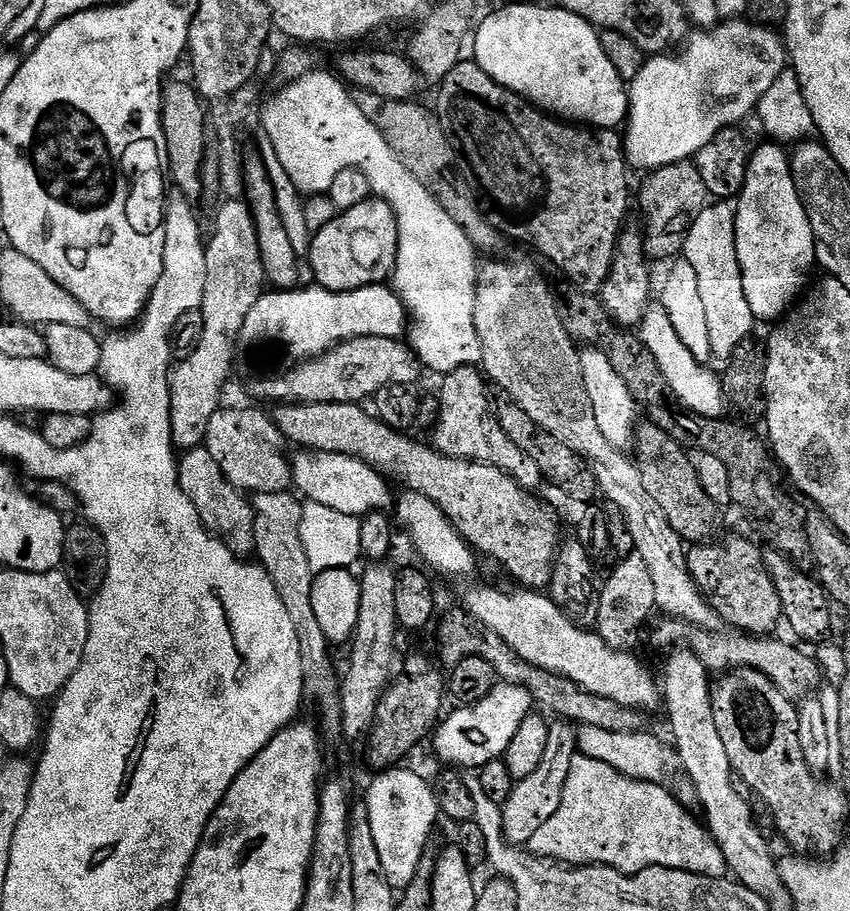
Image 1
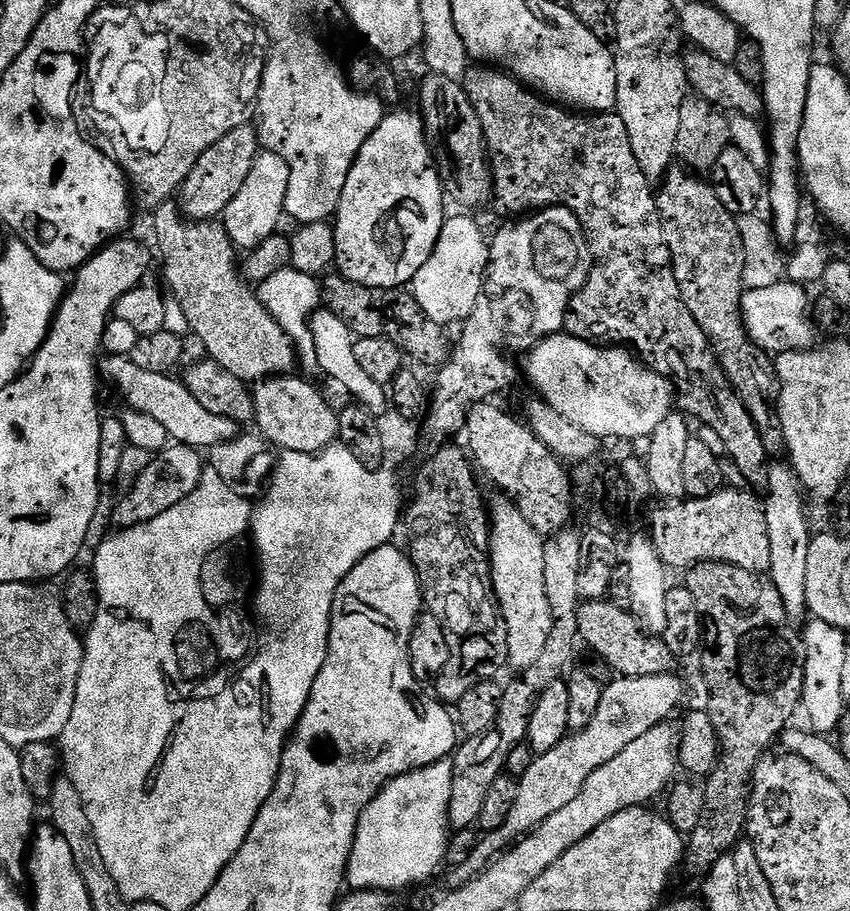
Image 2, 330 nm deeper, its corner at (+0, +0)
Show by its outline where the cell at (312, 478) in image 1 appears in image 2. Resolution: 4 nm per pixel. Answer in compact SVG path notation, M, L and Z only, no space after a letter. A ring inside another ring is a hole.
M105 355L99 361L98 372L104 376L120 391L120 396L125 400L127 407L133 412L145 412L150 418L157 419L158 423L166 429L169 441L185 444L197 450L210 450L222 442L230 442L238 434L238 426L230 418L222 418L222 414L210 414L186 390L183 379L167 372L151 372L141 370L134 366L134 362L126 356Z

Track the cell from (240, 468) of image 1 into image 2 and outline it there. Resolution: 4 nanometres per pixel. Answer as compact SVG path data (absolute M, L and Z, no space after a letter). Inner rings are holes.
M169 443L168 447L163 448L161 452L155 453L150 462L150 466L146 466L146 470L142 470L142 474L133 484L127 485L124 497L116 504L116 520L120 528L133 528L138 524L145 524L153 520L178 502L182 498L186 498L200 484L200 478L206 471L206 464L200 461L201 453L195 448L186 446L185 444Z

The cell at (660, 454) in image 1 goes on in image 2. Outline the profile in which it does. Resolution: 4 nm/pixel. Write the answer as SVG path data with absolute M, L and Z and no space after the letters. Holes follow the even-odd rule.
M706 562L705 564L694 564L687 569L686 587L690 594L694 594L694 602L698 606L700 623L702 625L702 651L700 656L700 668L704 671L704 684L708 687L708 705L706 711L710 722L716 728L716 737L720 739L720 759L712 773L706 777L702 784L704 794L704 809L702 810L702 822L687 837L686 840L686 864L689 864L694 871L703 873L705 869L720 861L720 857L731 853L732 849L740 843L746 832L748 822L748 795L752 792L752 772L761 756L769 751L768 744L777 743L778 737L793 723L792 715L798 712L802 704L802 693L804 690L804 671L806 670L806 650L804 649L804 638L799 631L794 629L793 621L789 620L786 608L782 602L782 594L772 585L767 575L750 570L742 570L738 566L730 566L723 562Z

